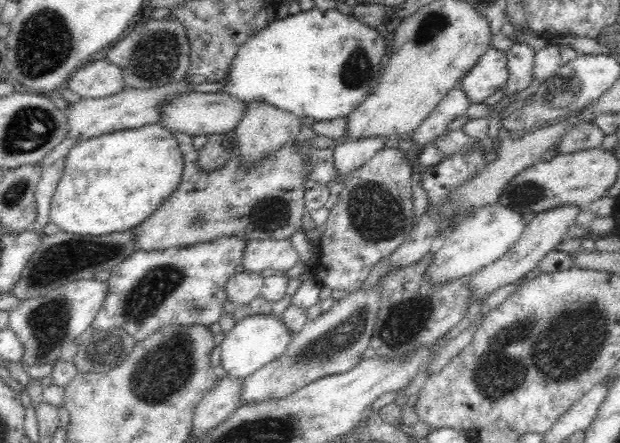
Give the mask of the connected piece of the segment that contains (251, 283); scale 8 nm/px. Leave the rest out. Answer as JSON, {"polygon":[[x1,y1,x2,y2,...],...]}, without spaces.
{"polygon":[[242,272,232,275,226,283,228,301,236,306,247,305,260,295,264,277,260,272]]}

